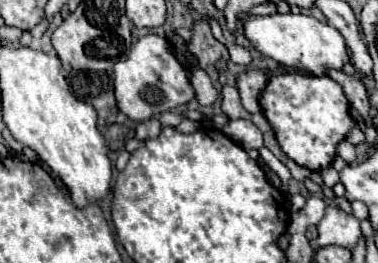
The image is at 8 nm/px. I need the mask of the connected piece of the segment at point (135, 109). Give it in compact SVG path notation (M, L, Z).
M156 34L140 38L132 48L128 60L114 66L114 92L118 110L136 122L148 120L154 114L174 110L194 98L194 88L188 82L186 70L170 52L168 42Z

